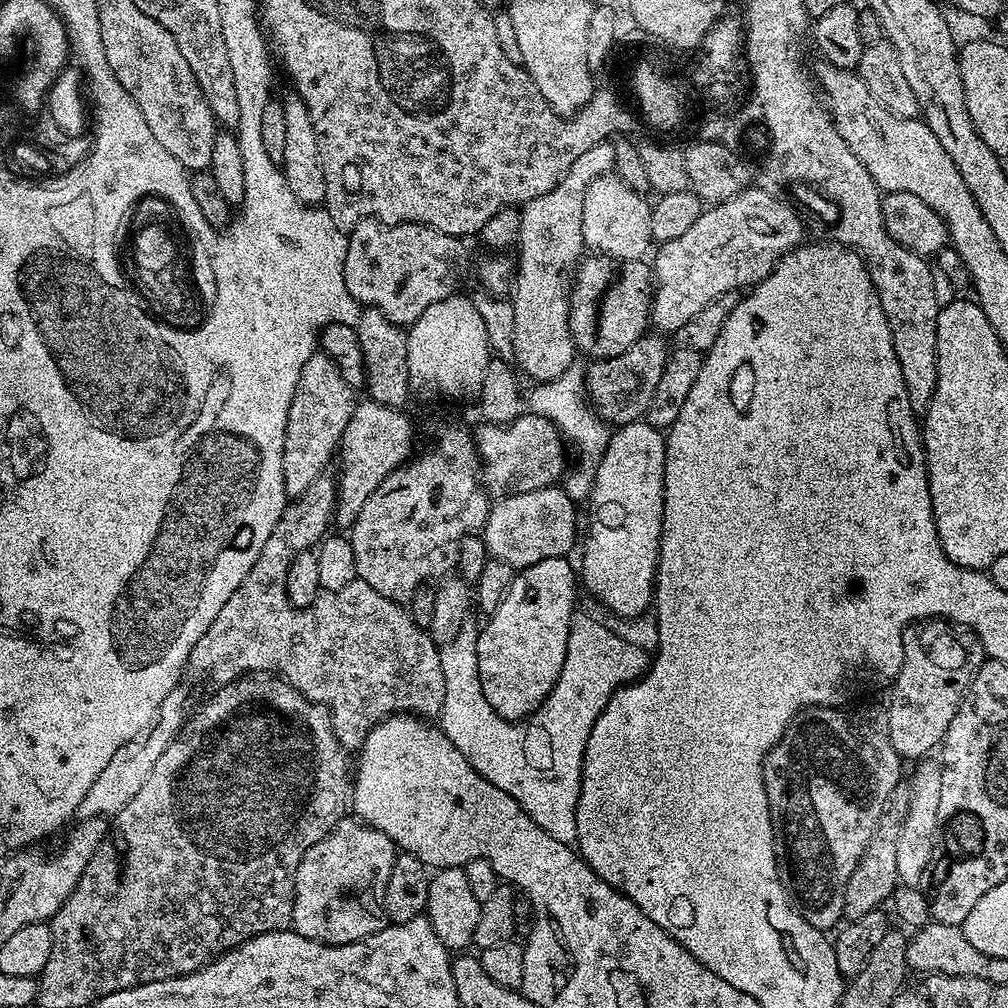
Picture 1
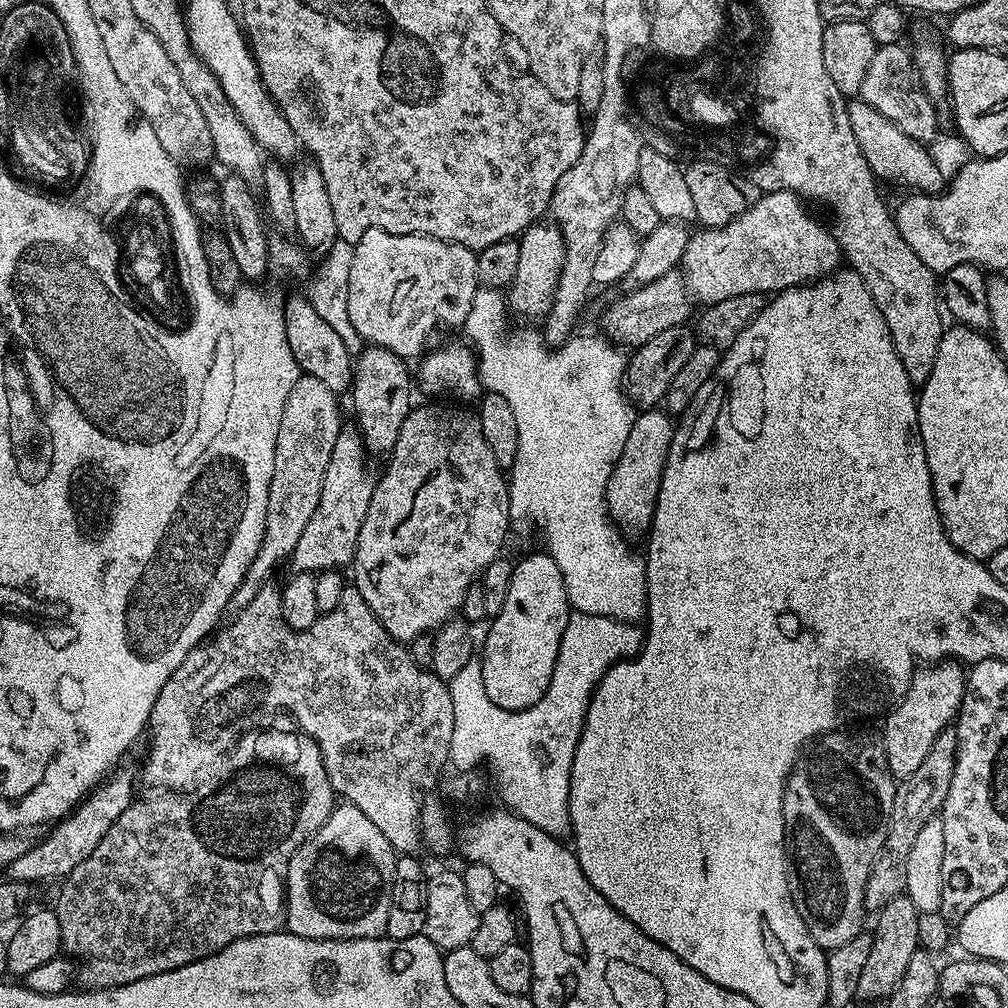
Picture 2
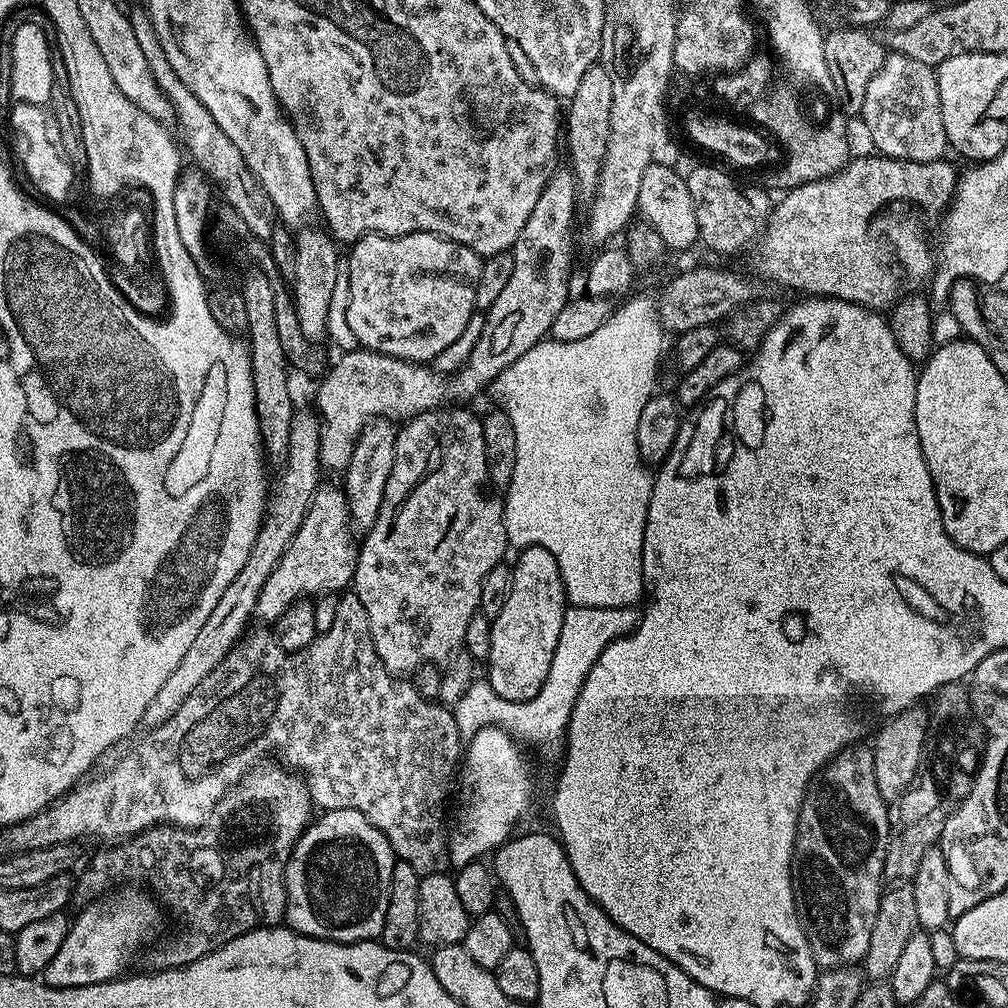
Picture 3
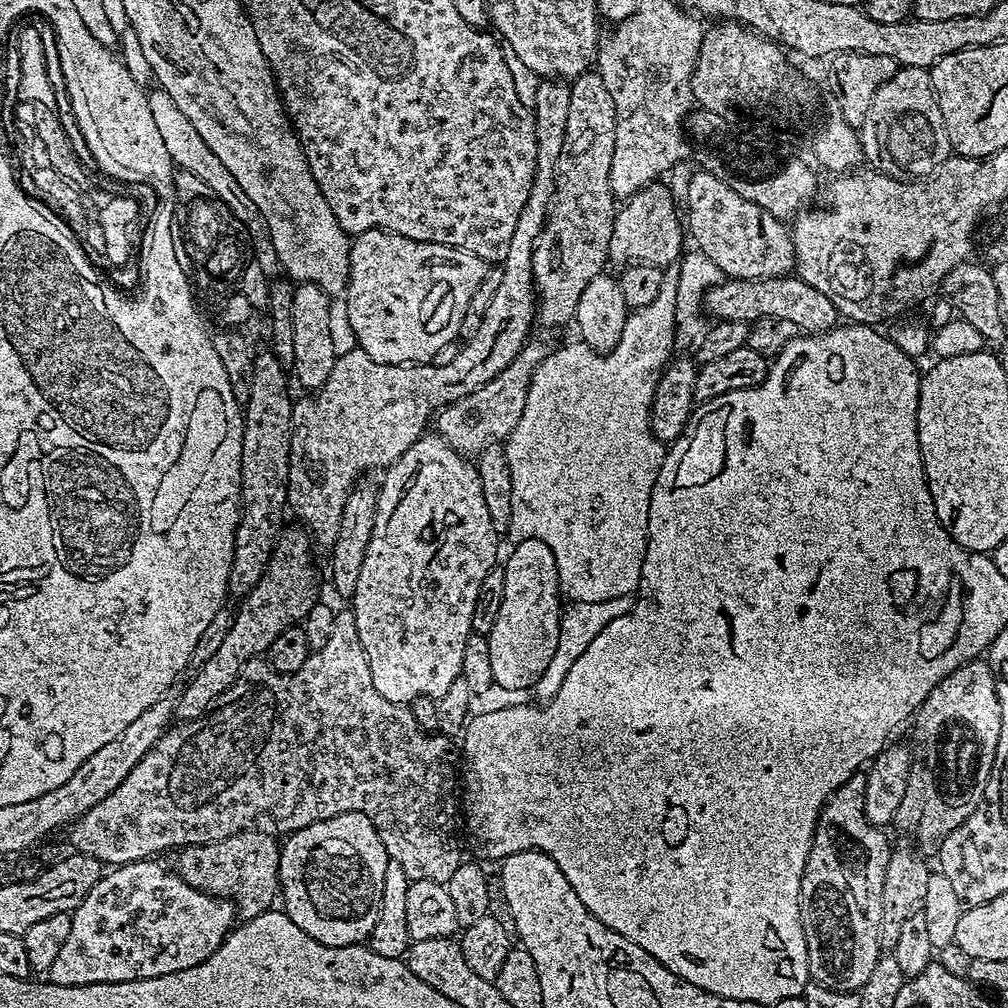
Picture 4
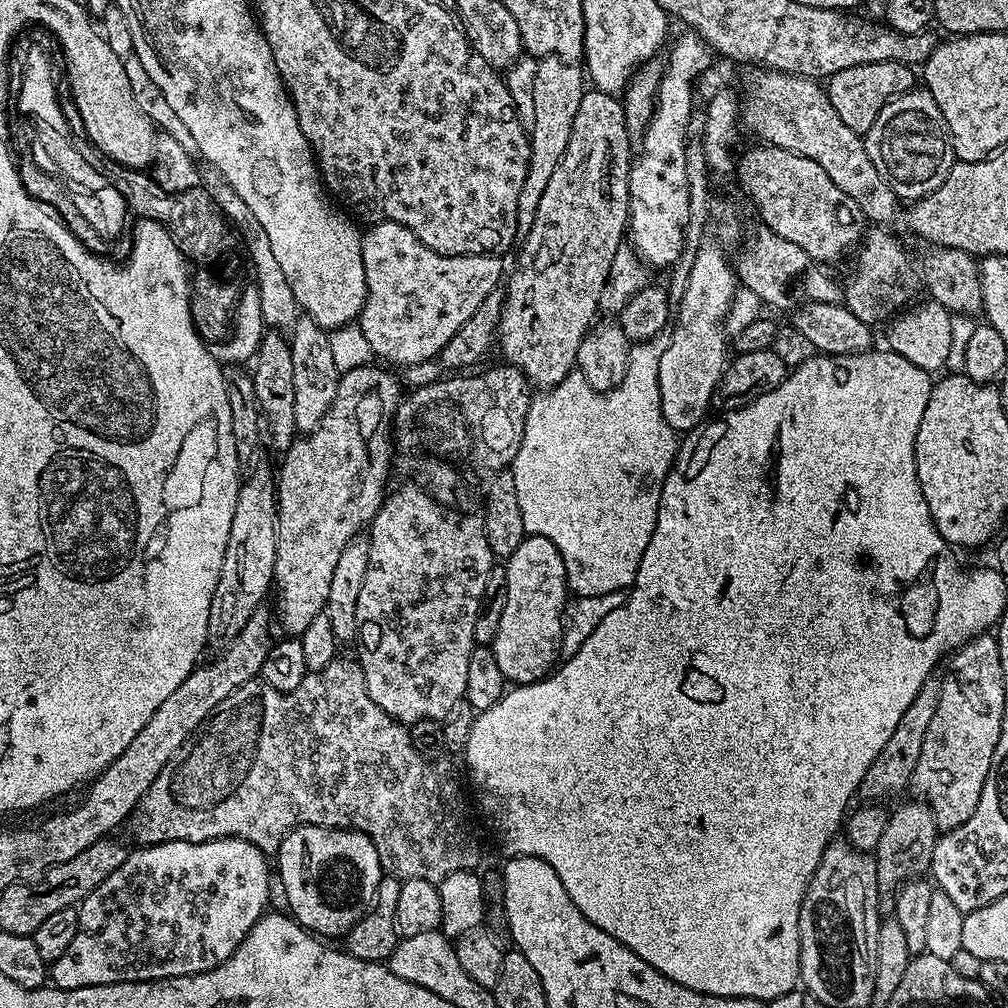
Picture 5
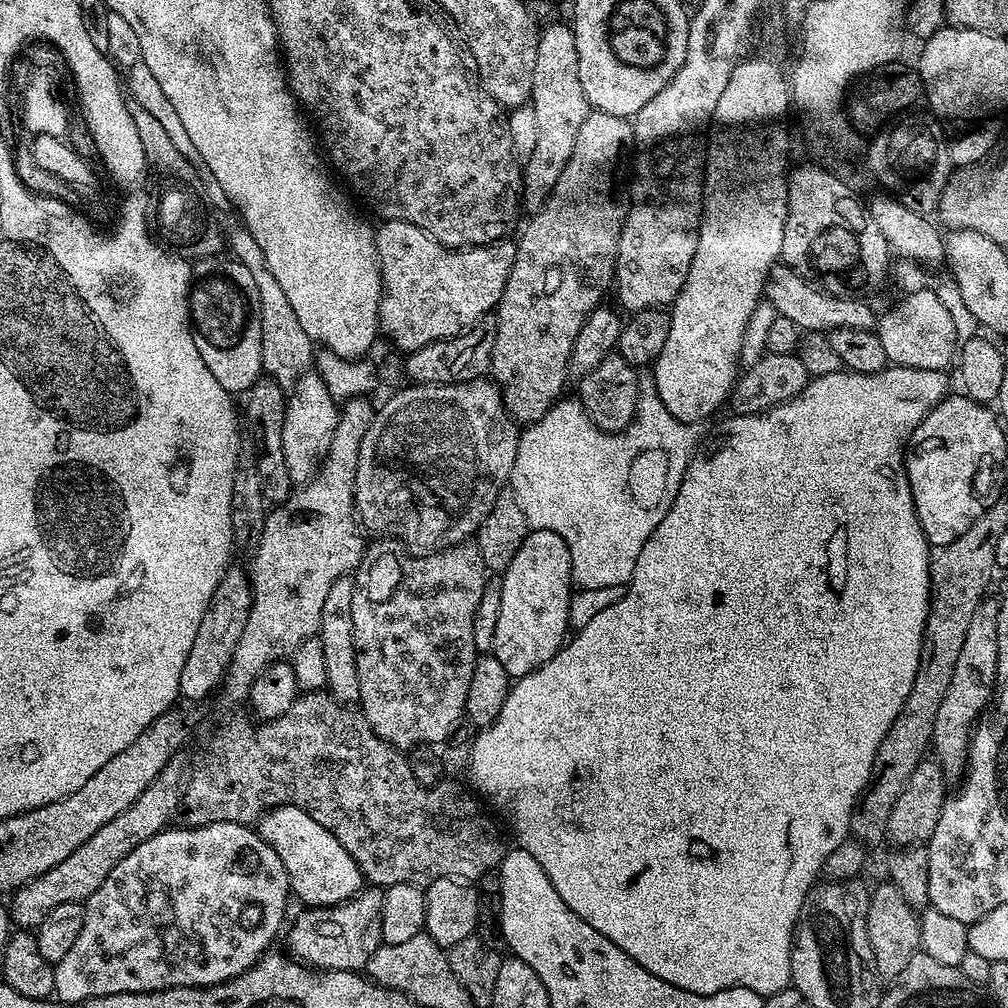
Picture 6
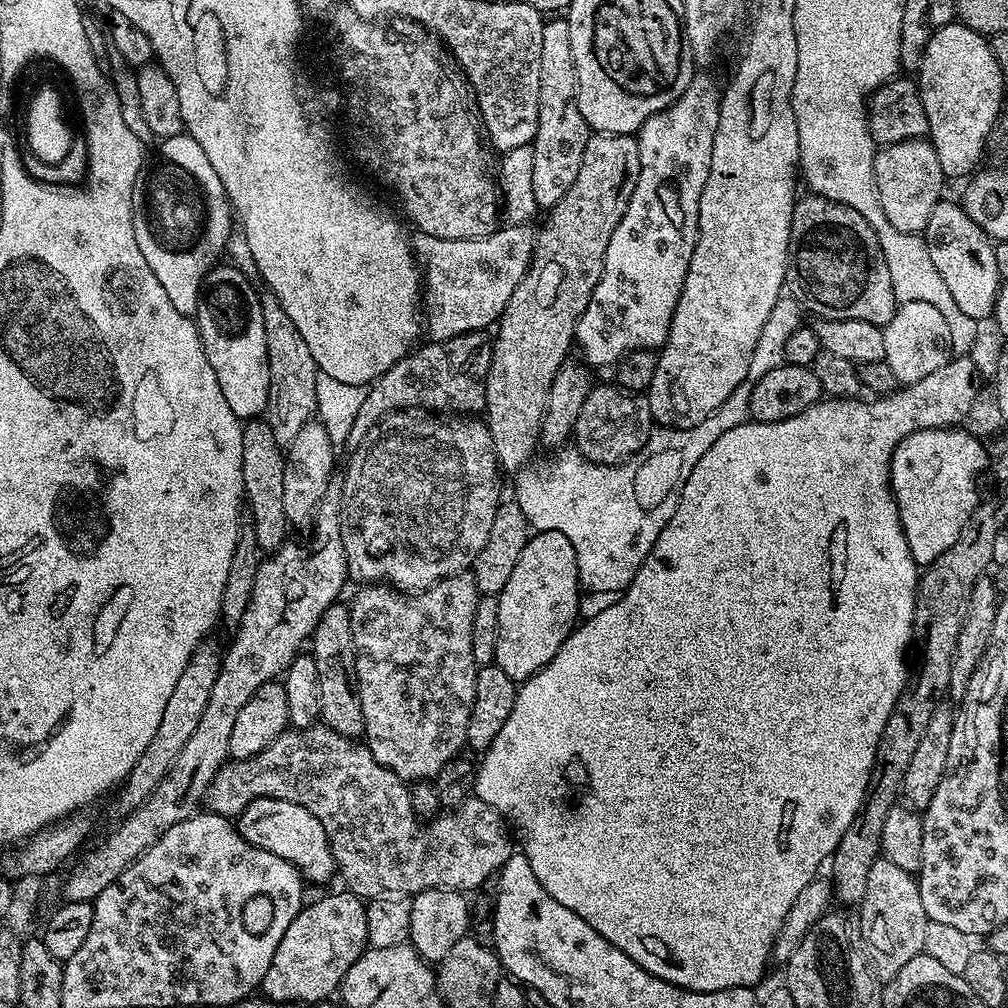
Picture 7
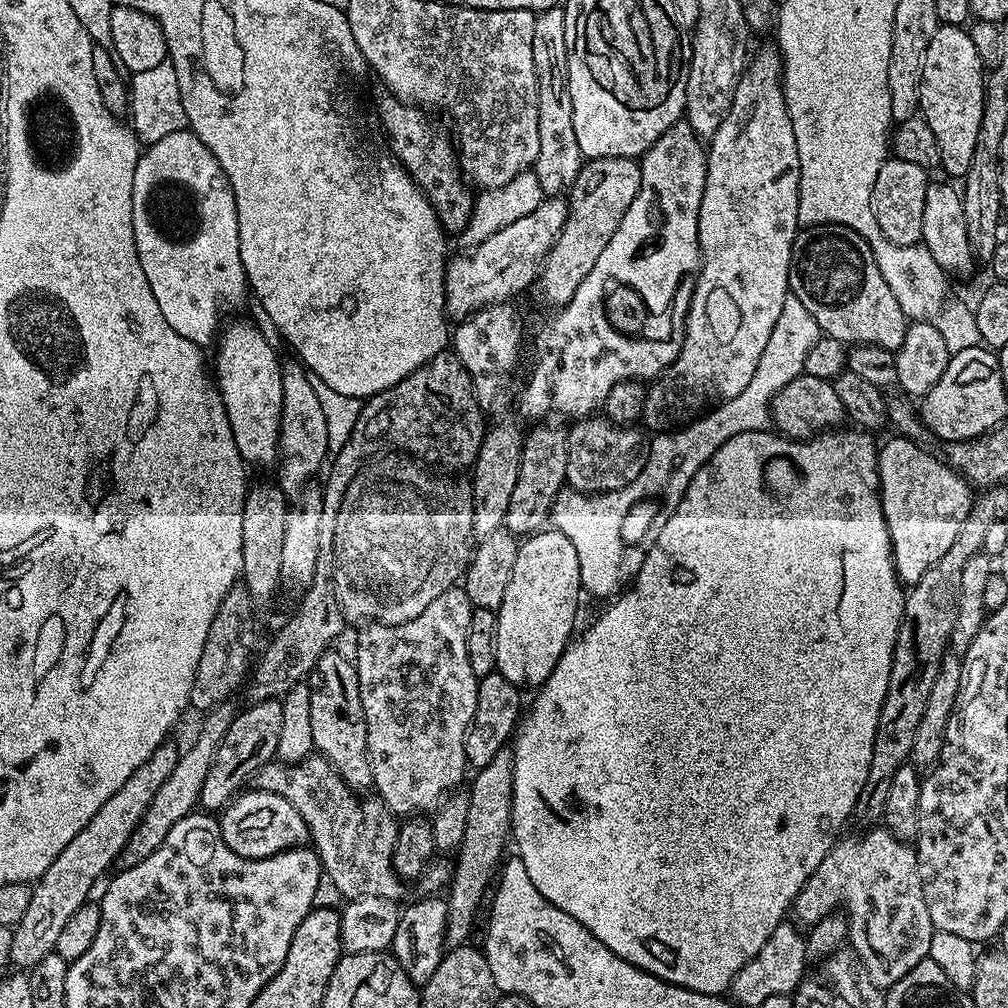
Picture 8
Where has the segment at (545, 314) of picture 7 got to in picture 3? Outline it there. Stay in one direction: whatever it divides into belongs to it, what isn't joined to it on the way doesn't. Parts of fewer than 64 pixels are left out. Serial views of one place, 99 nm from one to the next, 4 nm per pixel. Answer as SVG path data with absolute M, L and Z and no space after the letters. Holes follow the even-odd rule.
M597 62L586 70L578 90L574 90L566 104L566 152L568 148L570 171L581 189L595 189L600 177L610 138L610 106L614 106L614 82L610 82L604 65Z

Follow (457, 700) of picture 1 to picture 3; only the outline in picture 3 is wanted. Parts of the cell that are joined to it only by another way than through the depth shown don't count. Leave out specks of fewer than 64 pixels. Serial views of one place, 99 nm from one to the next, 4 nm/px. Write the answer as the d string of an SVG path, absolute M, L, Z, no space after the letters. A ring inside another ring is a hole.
M636 606L630 608L565 607L564 617L562 618L562 634L558 638L558 650L554 650L554 662L550 662L550 674L546 678L542 690L533 700L523 700L521 704L515 704L509 700L502 699L498 694L494 694L494 690L489 686L487 679L473 679L472 685L466 690L466 694L462 694L462 698L454 706L456 725L461 737L470 738L474 734L478 734L478 730L483 728L500 728L521 745L532 744L533 750L542 759L559 761L566 748L570 714L574 708L574 702L584 685L586 674L590 672L594 662L598 660L602 650L606 650L606 646L610 642L614 642L623 636L629 636L639 626L641 615L641 609Z

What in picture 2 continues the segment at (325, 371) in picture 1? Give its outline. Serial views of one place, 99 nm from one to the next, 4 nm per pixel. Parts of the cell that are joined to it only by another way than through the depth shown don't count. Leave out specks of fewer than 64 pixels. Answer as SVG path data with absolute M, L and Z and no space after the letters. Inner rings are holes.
M300 375L294 382L294 390L290 390L290 398L286 398L286 406L282 409L282 422L278 422L278 442L274 446L274 478L270 478L270 498L266 506L266 530L262 542L258 546L258 554L254 554L254 562L246 570L238 590L234 590L231 607L239 610L254 602L254 594L262 590L264 584L273 579L272 571L280 563L291 557L294 546L298 546L298 538L302 538L302 530L306 530L306 522L314 514L318 506L318 498L322 490L322 478L326 474L326 465L330 462L330 454L334 450L334 442L342 427L340 421L340 404L337 393L320 382L317 378Z

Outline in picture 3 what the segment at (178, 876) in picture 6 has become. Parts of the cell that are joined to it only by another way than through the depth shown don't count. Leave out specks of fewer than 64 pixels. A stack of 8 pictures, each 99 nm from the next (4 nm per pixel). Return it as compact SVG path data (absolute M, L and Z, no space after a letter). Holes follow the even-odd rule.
M136 886L119 887L111 894L87 903L90 905L77 914L76 920L74 916L66 942L62 942L50 966L46 966L42 974L43 983L54 990L71 990L117 979L125 971L123 968L135 958L136 951L147 949L159 934L160 910L155 903L157 901L151 893Z

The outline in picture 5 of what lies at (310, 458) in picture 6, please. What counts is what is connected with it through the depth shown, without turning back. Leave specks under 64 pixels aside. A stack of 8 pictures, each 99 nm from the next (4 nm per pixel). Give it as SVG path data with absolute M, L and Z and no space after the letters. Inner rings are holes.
M301 315L290 328L288 345L290 358L294 361L294 422L297 429L304 434L314 431L322 422L326 410L330 410L342 375L334 364L328 335L325 328L318 326L318 322L306 315Z

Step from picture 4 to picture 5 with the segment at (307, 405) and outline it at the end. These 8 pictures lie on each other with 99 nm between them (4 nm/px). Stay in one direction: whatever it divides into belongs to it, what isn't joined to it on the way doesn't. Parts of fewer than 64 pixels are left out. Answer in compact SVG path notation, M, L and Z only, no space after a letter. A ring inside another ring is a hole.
M557 56L537 59L534 70L534 126L530 129L530 166L526 170L526 182L522 194L518 194L517 233L530 230L534 214L538 214L538 202L554 174L562 154L566 154L566 142L570 142L570 130L574 130L574 114L586 91L586 76L579 63ZM369 362L364 365L360 365L357 368L350 369L348 372L343 373L340 377L340 381L338 382L338 390L334 394L334 402L330 406L330 410L326 410L326 414L322 418L322 422L318 427L314 429L314 431L301 435L299 438L293 440L292 445L289 446L287 452L283 453L282 459L284 460L280 464L280 472L278 468L278 475L276 476L276 561L274 562L274 574L272 575L272 579L274 581L274 596L277 596L276 600L276 608L274 607L274 616L278 621L278 628L281 628L281 633L287 634L292 638L299 638L301 634L306 630L306 626L310 626L310 622L314 622L314 618L318 618L324 611L324 607L326 606L326 597L330 595L330 578L334 575L334 565L337 564L339 556L342 554L342 550L346 550L346 546L349 542L354 539L354 537L361 535L371 525L372 519L376 517L376 512L380 509L381 504L384 503L384 498L386 495L386 487L384 488L384 483L388 480L388 464L393 463L394 460L394 444L390 439L389 429L386 427L386 421L395 413L396 408L399 406L402 399L402 391L400 392L400 384L395 380L394 377L391 376L390 373L387 372L389 369L387 367L384 368L375 368L375 363Z

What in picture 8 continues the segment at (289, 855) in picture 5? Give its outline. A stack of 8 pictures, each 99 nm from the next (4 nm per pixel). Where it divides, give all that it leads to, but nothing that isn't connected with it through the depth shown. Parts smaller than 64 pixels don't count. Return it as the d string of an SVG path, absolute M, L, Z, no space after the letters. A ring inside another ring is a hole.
M241 791L218 816L222 838L226 846L234 850L234 854L242 858L261 860L263 856L277 856L279 852L309 843L308 827L302 814L298 814L298 810L294 810L294 806L286 802L286 798L273 792L248 791Z

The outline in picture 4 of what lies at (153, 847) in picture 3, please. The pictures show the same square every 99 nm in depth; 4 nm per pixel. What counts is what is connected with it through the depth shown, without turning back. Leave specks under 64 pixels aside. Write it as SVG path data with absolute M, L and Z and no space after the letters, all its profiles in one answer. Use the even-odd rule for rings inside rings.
M245 830L243 832L235 832L230 838L226 838L225 840L218 840L215 844L189 844L181 849L179 849L178 855L180 856L176 860L176 864L174 863L175 871L181 876L182 879L187 882L190 886L194 886L200 892L207 892L210 896L219 896L225 900L231 900L233 904L236 906L236 915L239 917L241 921L249 920L250 918L254 918L258 914L262 914L263 912L269 911L273 907L272 904L277 903L278 893L280 892L280 850L282 847L281 841L278 839L271 831L268 832L252 832L256 830Z

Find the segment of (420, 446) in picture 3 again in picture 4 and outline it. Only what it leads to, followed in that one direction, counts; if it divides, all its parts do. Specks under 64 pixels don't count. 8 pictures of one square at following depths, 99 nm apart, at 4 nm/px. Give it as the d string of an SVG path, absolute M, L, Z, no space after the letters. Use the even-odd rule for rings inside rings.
M443 435L421 436L383 476L384 480L379 481L374 534L370 534L370 546L366 546L356 593L350 598L351 619L358 630L358 638L362 638L366 662L370 662L374 690L390 702L408 706L414 698L423 695L439 698L460 679L466 638L473 634L474 602L478 602L482 578L498 564L498 533L494 530L494 522L490 522L486 498L482 498L482 482L475 463Z

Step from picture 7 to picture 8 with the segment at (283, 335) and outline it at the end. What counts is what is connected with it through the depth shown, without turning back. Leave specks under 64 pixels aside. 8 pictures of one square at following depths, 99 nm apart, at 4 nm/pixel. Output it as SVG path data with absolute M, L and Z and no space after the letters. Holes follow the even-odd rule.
M290 358L281 365L282 378L282 418L279 426L280 474L277 483L285 495L294 496L305 487L327 461L328 433L324 413L309 382L309 373L300 361Z

